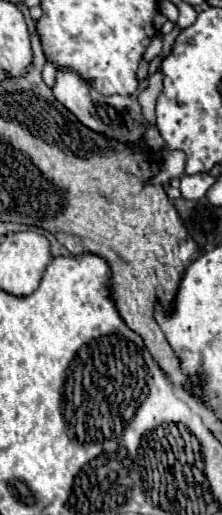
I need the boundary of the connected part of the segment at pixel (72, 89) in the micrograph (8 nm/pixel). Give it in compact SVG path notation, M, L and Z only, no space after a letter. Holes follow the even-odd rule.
M61 66L61 68L57 68L57 78L55 78L55 84L53 84L53 96L69 112L73 112L87 128L91 128L95 132L101 132L101 134L105 134L109 138L115 138L115 140L121 140L121 142L137 142L141 136L145 136L145 146L153 152L151 156L155 160L165 156L165 164L161 168L161 174L155 176L153 182L165 184L165 182L169 182L173 178L181 178L183 168L185 168L185 154L165 150L157 128L147 128L135 94L131 94L131 96L117 96L117 94L115 96L103 96L101 92L97 92L93 88L93 84L89 80L83 80L75 70L71 70L67 66ZM157 152L159 152L159 158L157 158Z

